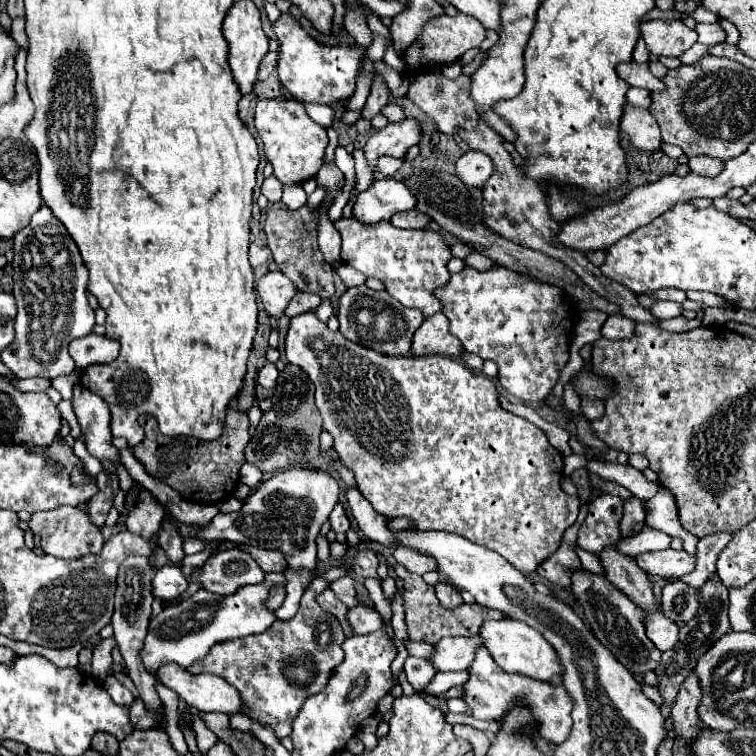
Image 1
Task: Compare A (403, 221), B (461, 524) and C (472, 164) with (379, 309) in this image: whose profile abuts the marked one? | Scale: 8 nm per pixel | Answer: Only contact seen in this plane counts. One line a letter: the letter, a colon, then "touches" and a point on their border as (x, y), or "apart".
A: apart
B: touches (369, 347)
C: apart

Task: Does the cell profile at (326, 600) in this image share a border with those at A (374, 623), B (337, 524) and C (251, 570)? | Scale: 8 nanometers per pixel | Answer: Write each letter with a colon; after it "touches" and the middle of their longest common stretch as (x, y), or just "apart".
A: touches (349, 622)
B: apart
C: apart

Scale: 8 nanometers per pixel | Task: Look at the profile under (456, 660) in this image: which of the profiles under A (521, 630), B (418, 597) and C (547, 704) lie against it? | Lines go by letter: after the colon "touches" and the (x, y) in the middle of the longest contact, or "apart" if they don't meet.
A: touches (480, 639)
B: touches (455, 636)
C: touches (472, 656)

